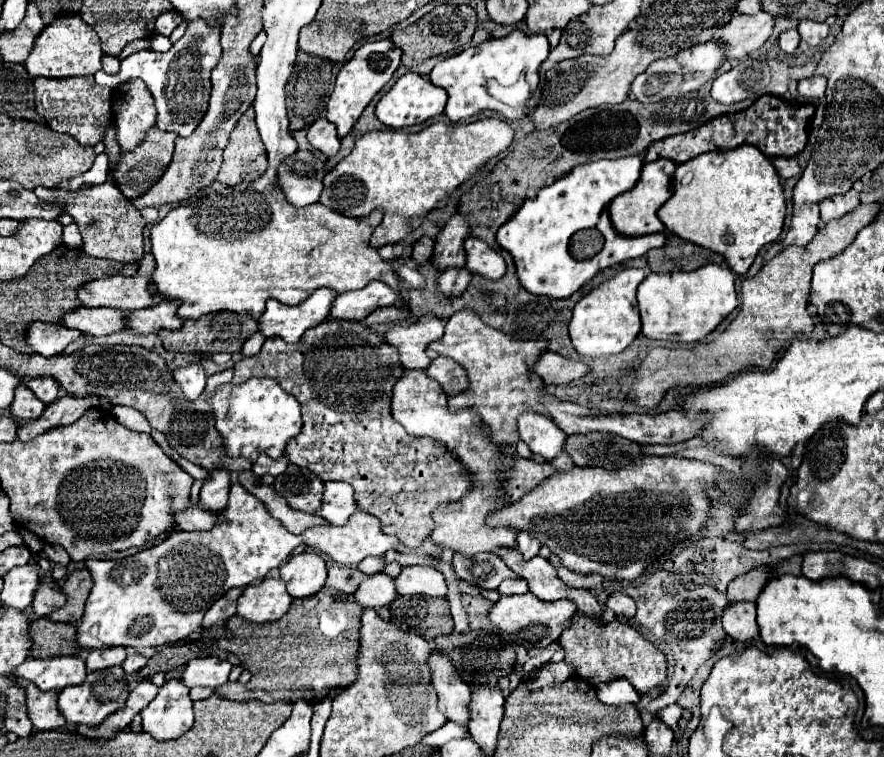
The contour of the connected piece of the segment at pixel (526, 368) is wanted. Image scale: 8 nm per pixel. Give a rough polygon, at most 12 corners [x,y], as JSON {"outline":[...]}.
{"outline":[[473,311],[429,345],[469,375],[449,411],[473,411],[495,445],[519,441],[517,418],[545,385],[523,341]]}

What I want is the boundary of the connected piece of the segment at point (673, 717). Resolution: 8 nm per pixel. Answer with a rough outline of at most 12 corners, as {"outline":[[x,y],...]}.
{"outline":[[669,705],[655,713],[665,725],[675,727],[681,707]]}

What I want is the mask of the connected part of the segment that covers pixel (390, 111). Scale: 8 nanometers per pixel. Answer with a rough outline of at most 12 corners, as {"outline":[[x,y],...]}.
{"outline":[[417,73],[399,77],[375,115],[401,129],[443,113],[447,91]]}

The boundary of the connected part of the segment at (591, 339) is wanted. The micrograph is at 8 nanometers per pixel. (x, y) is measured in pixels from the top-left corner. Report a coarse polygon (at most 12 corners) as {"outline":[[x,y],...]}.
{"outline":[[623,269],[573,307],[581,357],[617,355],[639,335],[635,291]]}

